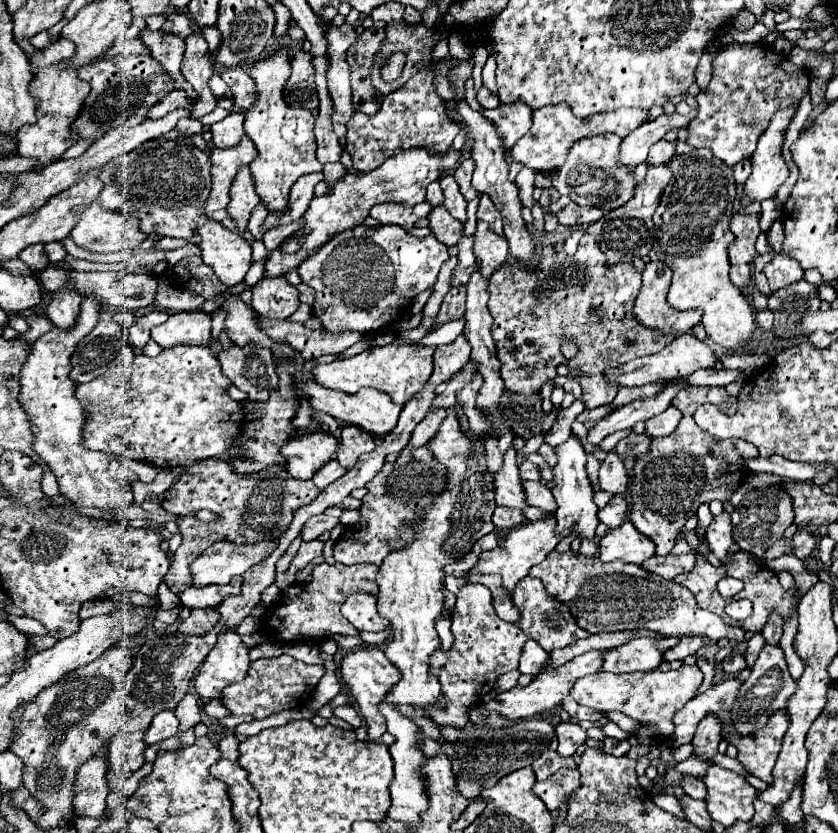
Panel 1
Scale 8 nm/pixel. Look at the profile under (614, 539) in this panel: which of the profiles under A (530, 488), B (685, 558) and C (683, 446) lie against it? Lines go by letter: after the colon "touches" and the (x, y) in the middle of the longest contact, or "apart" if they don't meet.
A: apart
B: touches (646, 558)
C: touches (643, 534)

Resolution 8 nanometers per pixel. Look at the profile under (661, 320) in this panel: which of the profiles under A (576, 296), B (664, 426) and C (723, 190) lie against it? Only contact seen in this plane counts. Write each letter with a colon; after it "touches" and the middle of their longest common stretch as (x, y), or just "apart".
A: touches (639, 320)
B: apart
C: touches (668, 291)

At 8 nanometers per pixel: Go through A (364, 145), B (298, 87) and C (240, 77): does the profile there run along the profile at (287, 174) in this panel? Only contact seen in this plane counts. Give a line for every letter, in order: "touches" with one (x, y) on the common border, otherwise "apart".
A: apart
B: touches (283, 91)
C: touches (254, 91)

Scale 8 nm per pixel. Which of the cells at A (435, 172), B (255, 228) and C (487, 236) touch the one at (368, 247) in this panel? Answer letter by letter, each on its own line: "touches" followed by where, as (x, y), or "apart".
A: touches (338, 233)
B: apart
C: apart

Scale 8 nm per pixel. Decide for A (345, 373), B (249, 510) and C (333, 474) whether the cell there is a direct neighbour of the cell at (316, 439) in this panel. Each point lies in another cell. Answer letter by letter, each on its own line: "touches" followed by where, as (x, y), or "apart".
A: apart
B: touches (293, 476)
C: touches (322, 467)

